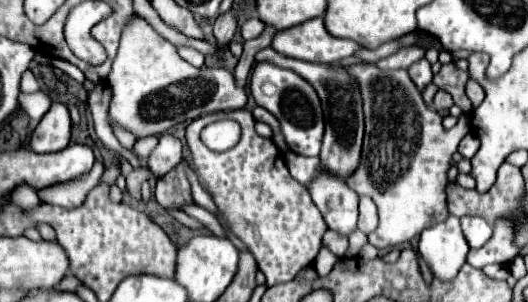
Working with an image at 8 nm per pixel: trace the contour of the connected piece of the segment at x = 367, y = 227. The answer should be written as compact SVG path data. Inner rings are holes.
M360 197L360 231L370 235L378 227L378 211L370 197Z

